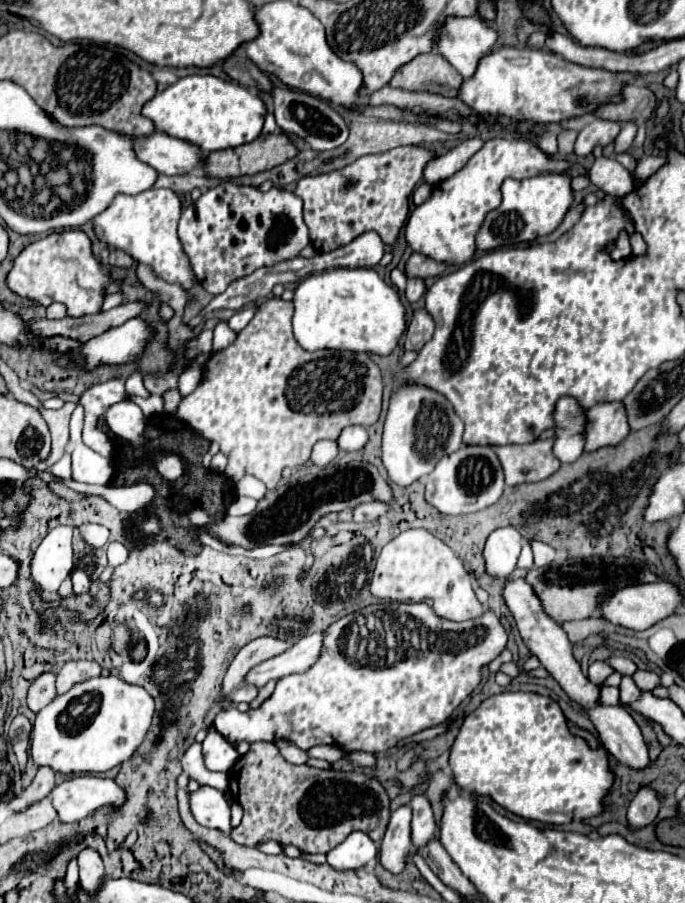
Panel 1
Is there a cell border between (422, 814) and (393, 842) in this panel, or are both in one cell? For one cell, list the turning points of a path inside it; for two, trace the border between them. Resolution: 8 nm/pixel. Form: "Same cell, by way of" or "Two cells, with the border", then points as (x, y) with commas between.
Two cells, with the border (408, 804), (412, 810), (411, 842), (414, 851)

